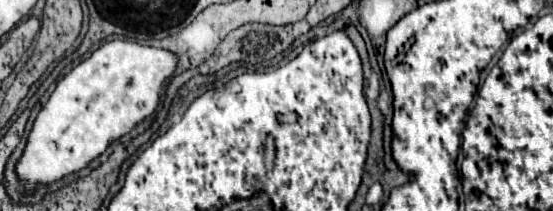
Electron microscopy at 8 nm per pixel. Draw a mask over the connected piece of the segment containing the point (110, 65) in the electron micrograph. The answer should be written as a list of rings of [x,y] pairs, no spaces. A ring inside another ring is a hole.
[[[113,40],[97,48],[87,60],[75,66],[55,88],[39,112],[17,174],[25,192],[37,184],[51,184],[65,174],[83,170],[93,158],[105,152],[111,140],[127,134],[133,126],[155,112],[159,92],[175,72],[175,54],[141,46],[127,40]]]

